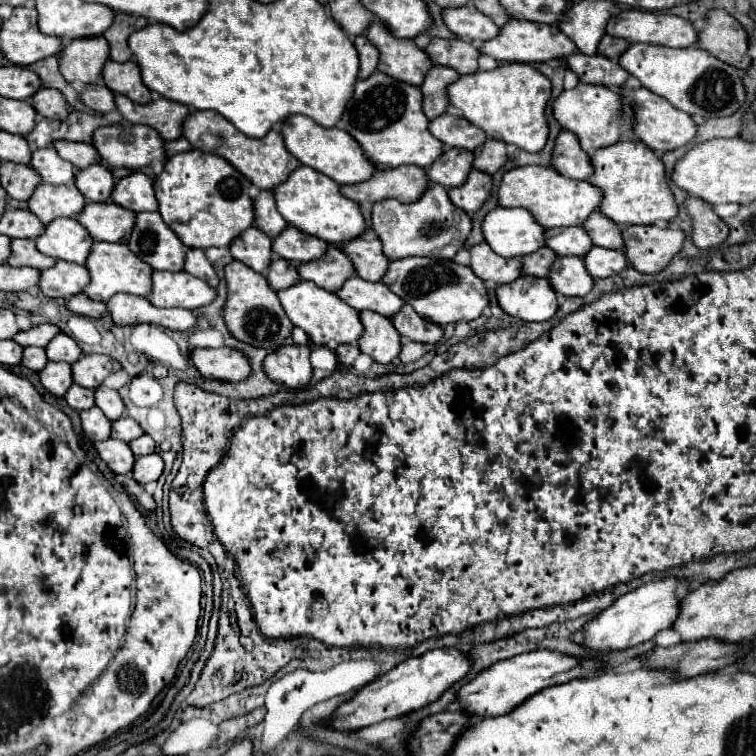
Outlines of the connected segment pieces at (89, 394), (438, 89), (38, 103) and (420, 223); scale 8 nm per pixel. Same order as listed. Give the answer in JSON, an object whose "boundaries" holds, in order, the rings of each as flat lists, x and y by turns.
{"boundaries":[[[72,384,64,398,66,398,68,406,72,406,74,410,88,410,94,406,94,390,82,388,78,384]],[[434,66,426,78,424,84,420,86,422,94,424,94,424,114,434,120,440,114,444,114,450,106,448,100,448,86,452,82,456,82,460,78,460,74,448,66]],[[52,88,38,90,38,94,34,94,32,106,36,106,36,110,42,116,54,118,54,120,64,120,70,114,68,102,66,102,64,94,60,90,52,90]],[[440,184,430,186,424,196,412,204,402,204,398,200,384,200,372,206,372,228,384,244,384,254,390,260,406,256,428,256,428,258,448,258,456,256,456,248,464,244,472,232,470,216,456,208]]]}

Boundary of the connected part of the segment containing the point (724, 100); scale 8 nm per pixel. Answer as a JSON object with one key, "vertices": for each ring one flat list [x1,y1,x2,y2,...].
{"vertices":[[632,44,622,56,620,56,620,66,628,70,632,76,636,76,648,90,652,90,658,96,664,96,672,106,680,108,682,112,694,116,700,114,704,118,716,118,716,116,728,116,734,114,744,102,746,102,746,90,742,82,742,70,714,58,700,46,690,46,690,48,668,48,668,46,658,46,658,44]]}

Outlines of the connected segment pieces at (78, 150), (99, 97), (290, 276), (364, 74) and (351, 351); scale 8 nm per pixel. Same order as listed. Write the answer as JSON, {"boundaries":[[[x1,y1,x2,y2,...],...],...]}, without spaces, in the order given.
{"boundaries":[[[58,140,52,144,56,148,56,152,72,162,76,168,88,168,92,164,98,164,102,158,98,154,98,150,92,146,92,142,66,142,66,140]],[[104,84,86,86,86,90,84,90,80,96,82,96,82,102,84,102,88,108,92,108,94,112,108,114,108,112,116,110,114,92,108,90,108,86,104,86]],[[278,258,270,264,268,268,268,284,274,288,274,290,284,290,284,288,290,288,292,284,296,284,300,280,298,272,296,272,296,266,292,266,288,260,284,258]],[[364,34,356,36,354,46,356,46,358,56,360,56,360,76,358,78,368,78,380,62,380,52,372,42,368,42,368,38]],[[340,344,340,346,336,348,336,352,338,352,340,364,352,366,352,362,354,362,354,360,358,358,358,354,360,354,360,348,358,348,356,344]]]}

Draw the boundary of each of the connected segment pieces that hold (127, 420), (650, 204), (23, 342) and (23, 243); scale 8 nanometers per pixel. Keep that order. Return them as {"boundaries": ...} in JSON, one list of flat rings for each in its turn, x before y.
{"boundaries":[[[124,416,124,418,116,420,116,422,112,422,112,438,116,438,116,440,132,442,134,438,140,438,142,434,144,434,144,430,130,416]],[[620,140,608,148,600,148,592,156,592,164,592,184,604,192,600,212,614,218,620,226,652,224,656,220,672,220,678,216,678,204,666,180,664,162,650,150,650,146,644,146,642,140]],[[40,324,30,328,28,332,20,332,16,334,16,342,24,348,28,346,48,346,48,342,60,334,60,328,56,324]],[[28,238,12,240,12,256,8,258,10,266,32,266,38,270,46,270,56,264,56,258,48,258,36,250,36,244]]]}

